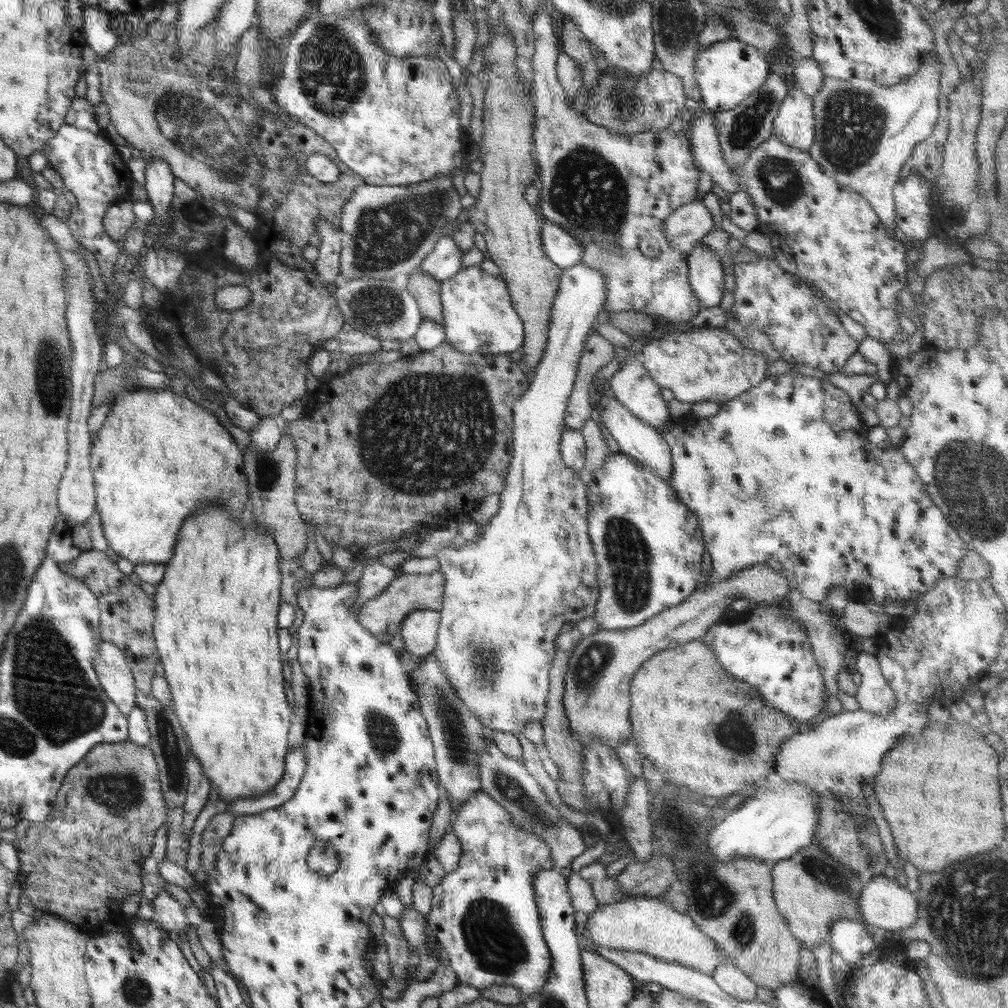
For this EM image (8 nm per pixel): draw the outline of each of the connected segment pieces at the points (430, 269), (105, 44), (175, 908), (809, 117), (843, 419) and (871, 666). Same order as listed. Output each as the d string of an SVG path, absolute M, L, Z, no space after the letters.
M445 236L438 240L434 251L424 258L418 272L429 275L441 283L443 280L455 276L463 268L461 266L461 256L462 254L458 251L453 239Z
M84 6L84 33L88 36L88 46L96 52L100 59L106 57L118 42L122 41L120 35L111 30L110 12L101 8Z
M166 889L152 900L152 907L154 910L153 920L164 929L177 933L185 931L186 925L189 924L184 914L185 906L175 900Z
M791 86L773 120L772 136L788 146L807 151L814 142L814 126L812 97Z
M787 373L766 378L758 386L750 388L732 400L723 402L714 416L701 417L692 422L690 420L678 422L664 431L662 435L670 447L672 457L671 486L678 498L697 518L702 536L704 536L705 549L708 550L712 559L710 576L702 577L701 584L706 586L718 583L746 567L758 563L765 564L766 560L774 558L784 566L783 573L789 582L790 591L798 590L804 598L821 602L826 599L832 586L839 586L846 587L850 593L864 594L872 602L890 606L898 600L917 599L936 581L944 577L957 576L958 567L964 560L964 555L970 551L968 545L950 525L940 508L933 503L922 479L902 452L876 446L868 440L869 429L870 427L864 423L860 412L852 403L850 395L844 390L836 388L828 380L803 376L799 373Z
M859 650L856 672L861 676L855 694L860 711L885 716L895 708L896 696L882 674L876 655Z

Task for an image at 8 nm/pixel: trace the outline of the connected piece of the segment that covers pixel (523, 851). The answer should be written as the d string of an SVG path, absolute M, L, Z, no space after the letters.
M486 792L470 795L453 814L453 833L458 836L462 856L458 867L446 873L440 883L433 887L431 910L426 916L428 928L446 951L459 983L478 989L493 984L514 985L521 991L523 1000L531 998L544 986L552 969L552 958L543 938L532 885L540 870L553 869L550 848L536 833L514 825L512 813L508 813Z

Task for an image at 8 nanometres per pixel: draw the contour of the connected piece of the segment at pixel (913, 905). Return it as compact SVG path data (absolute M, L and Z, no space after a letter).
M884 875L865 878L860 892L858 907L862 911L864 922L870 923L886 931L893 931L898 935L902 928L910 928L918 920L918 901L914 893L906 887L898 885L895 879Z

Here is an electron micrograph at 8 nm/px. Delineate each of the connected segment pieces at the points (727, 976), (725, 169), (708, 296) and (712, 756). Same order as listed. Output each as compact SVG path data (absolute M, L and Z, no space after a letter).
M722 962L711 976L719 988L733 998L740 1000L757 999L757 984L733 963Z
M703 108L694 126L687 127L687 130L692 144L692 156L699 170L706 172L716 185L730 195L739 193L738 178L722 155L718 131L714 125L714 112Z
M701 240L686 259L693 296L702 308L724 304L724 272L720 258L706 249Z
M700 639L657 652L641 664L630 682L631 741L643 757L648 756L652 764L662 770L666 780L684 784L698 794L720 798L736 794L737 790L743 791L746 787L752 789L775 772L774 766L782 744L798 735L800 728L793 718L772 705L766 705L760 694L750 690L750 686L736 682L738 679L732 677L716 660L712 647Z

